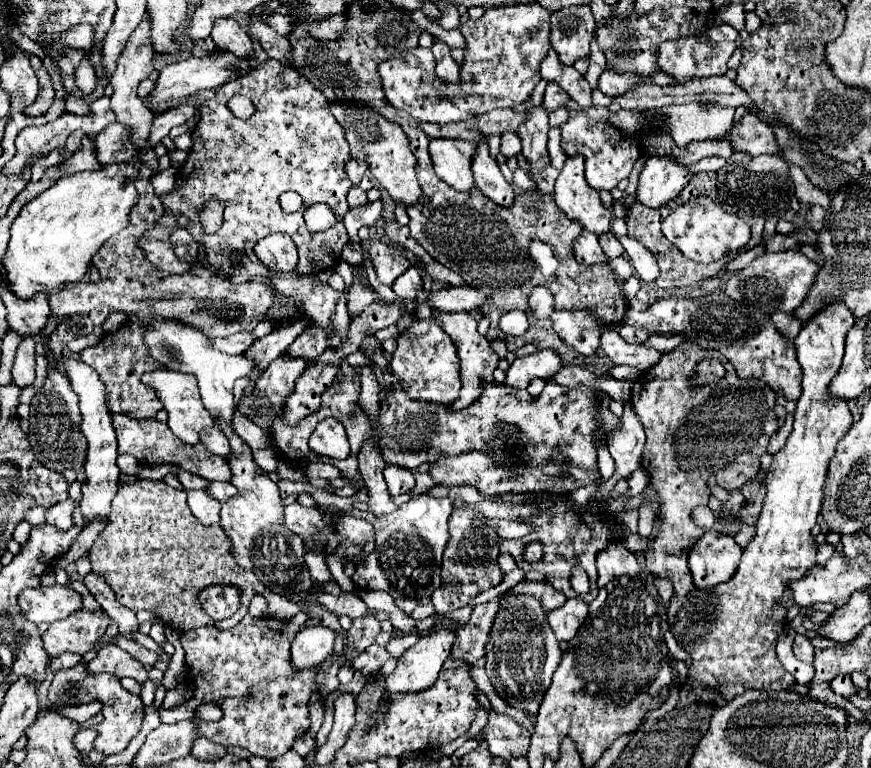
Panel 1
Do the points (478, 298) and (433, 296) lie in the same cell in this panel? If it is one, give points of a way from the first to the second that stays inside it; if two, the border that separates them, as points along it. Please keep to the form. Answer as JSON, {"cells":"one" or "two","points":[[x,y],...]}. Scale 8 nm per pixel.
{"cells":"one","points":[[456,305]]}

